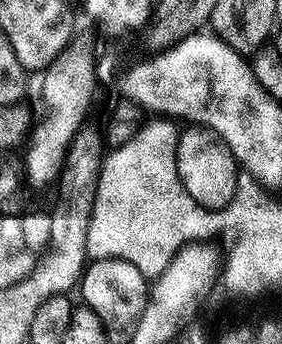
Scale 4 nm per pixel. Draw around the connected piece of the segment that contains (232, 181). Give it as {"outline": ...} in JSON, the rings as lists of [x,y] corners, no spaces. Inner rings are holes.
{"outline":[[[187,125],[178,135],[176,168],[189,196],[209,212],[222,210],[231,205],[238,191],[240,165],[229,150],[228,144],[206,126]]]}

